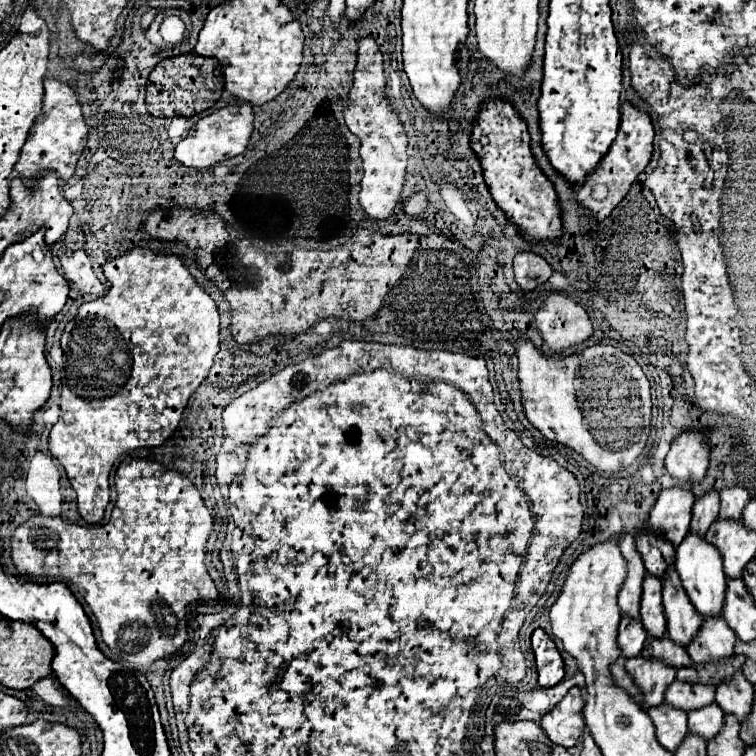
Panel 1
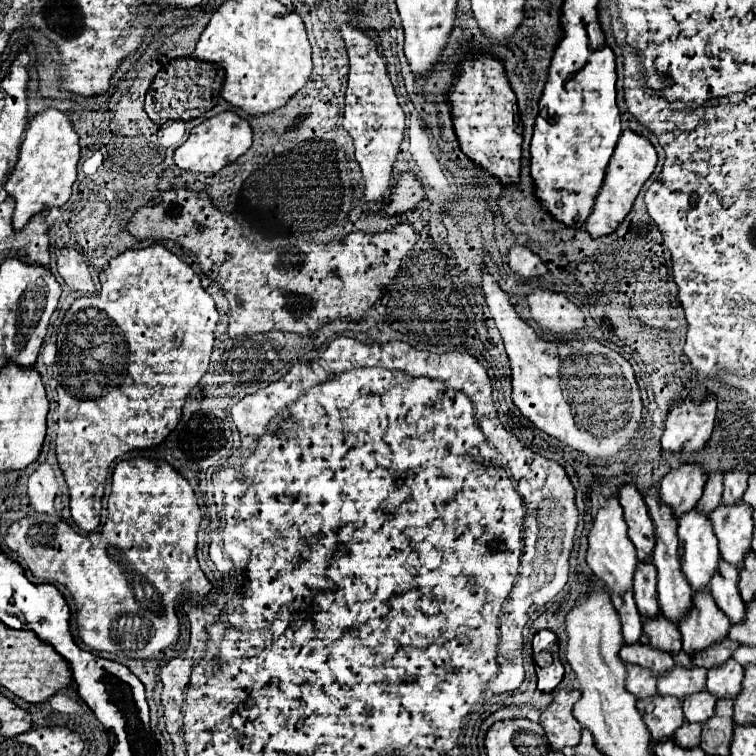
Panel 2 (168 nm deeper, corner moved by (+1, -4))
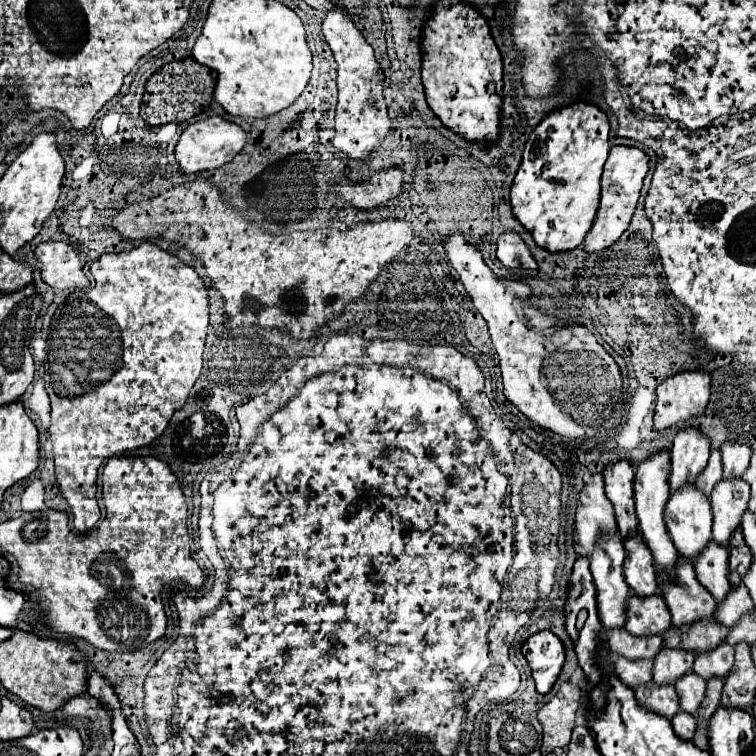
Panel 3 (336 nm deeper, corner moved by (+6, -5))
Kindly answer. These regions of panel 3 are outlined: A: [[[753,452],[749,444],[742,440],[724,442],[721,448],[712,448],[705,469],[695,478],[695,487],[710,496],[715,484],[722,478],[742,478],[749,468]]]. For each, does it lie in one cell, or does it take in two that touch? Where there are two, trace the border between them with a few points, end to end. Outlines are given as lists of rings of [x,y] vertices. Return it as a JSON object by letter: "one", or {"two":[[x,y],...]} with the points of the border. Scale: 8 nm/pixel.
{"A":{"two":[[720,448],[722,463],[722,477]]}}

